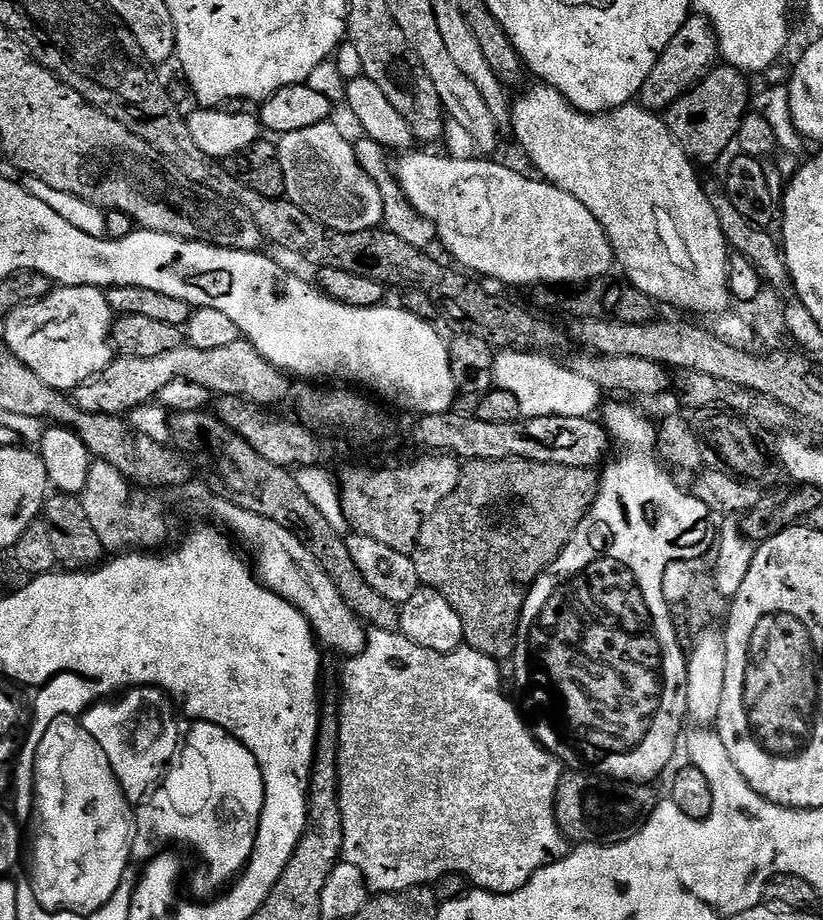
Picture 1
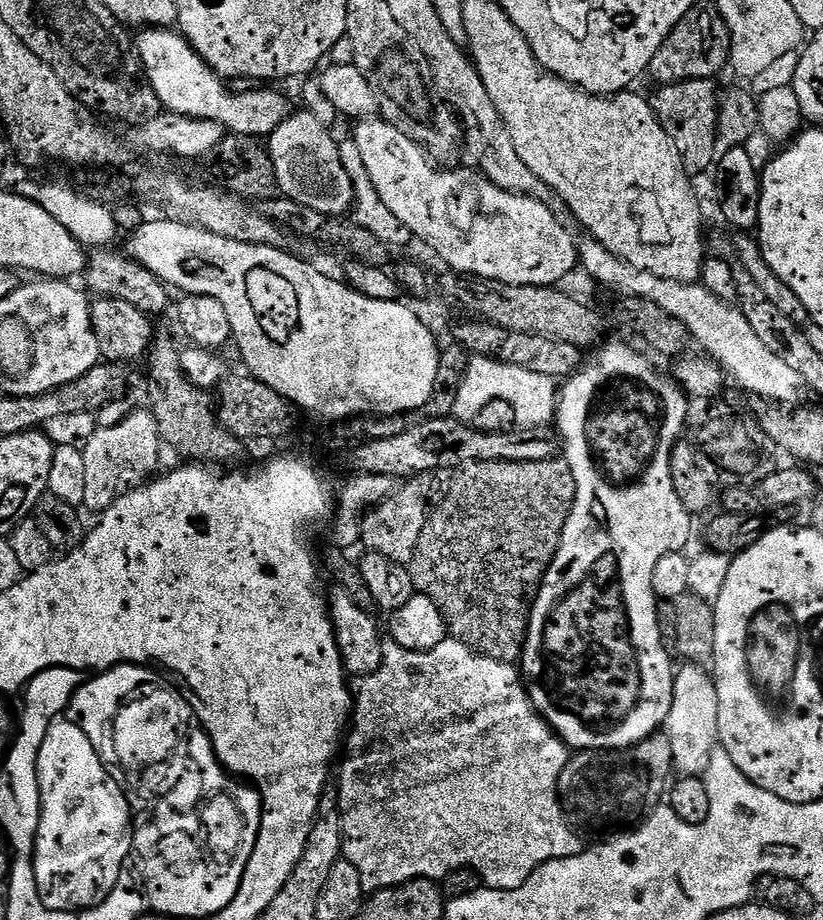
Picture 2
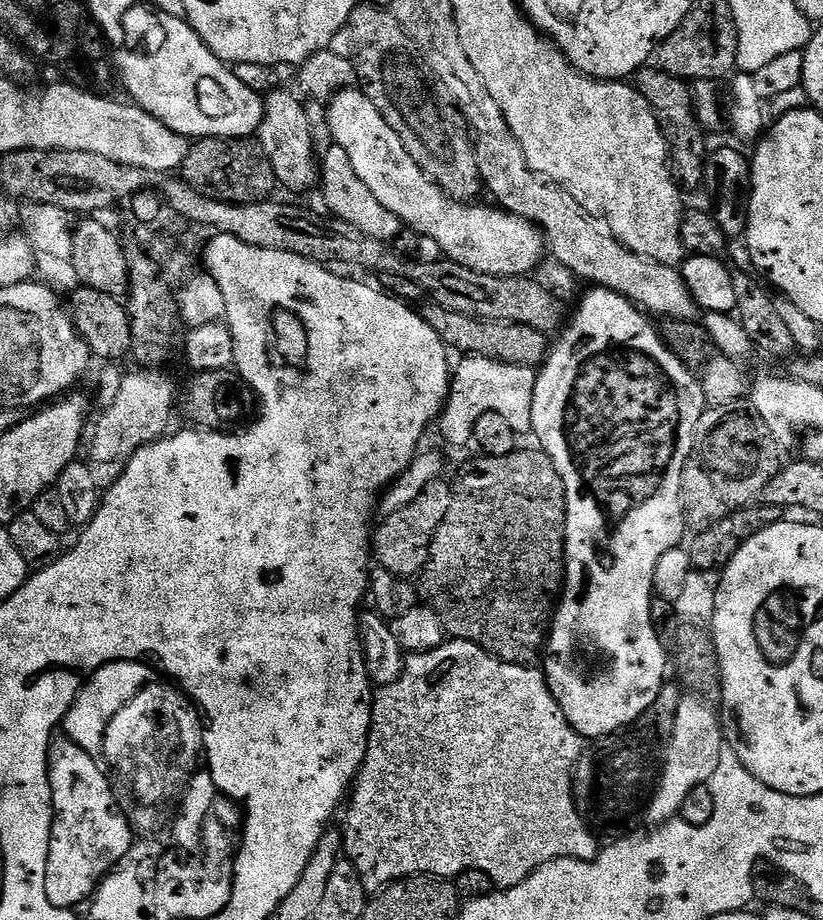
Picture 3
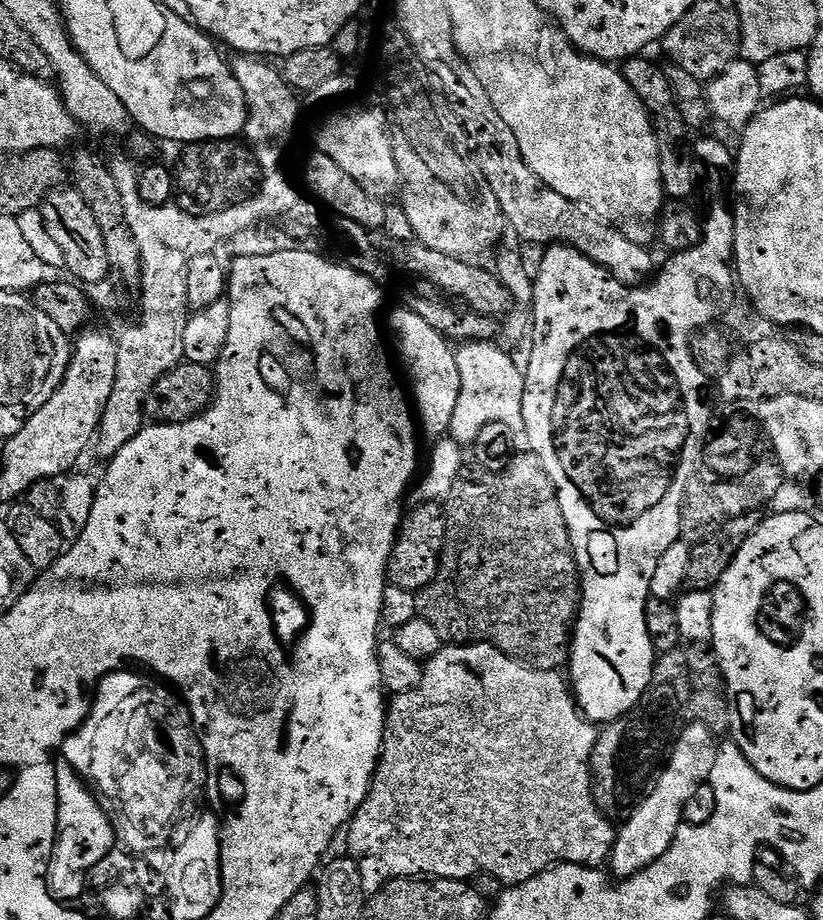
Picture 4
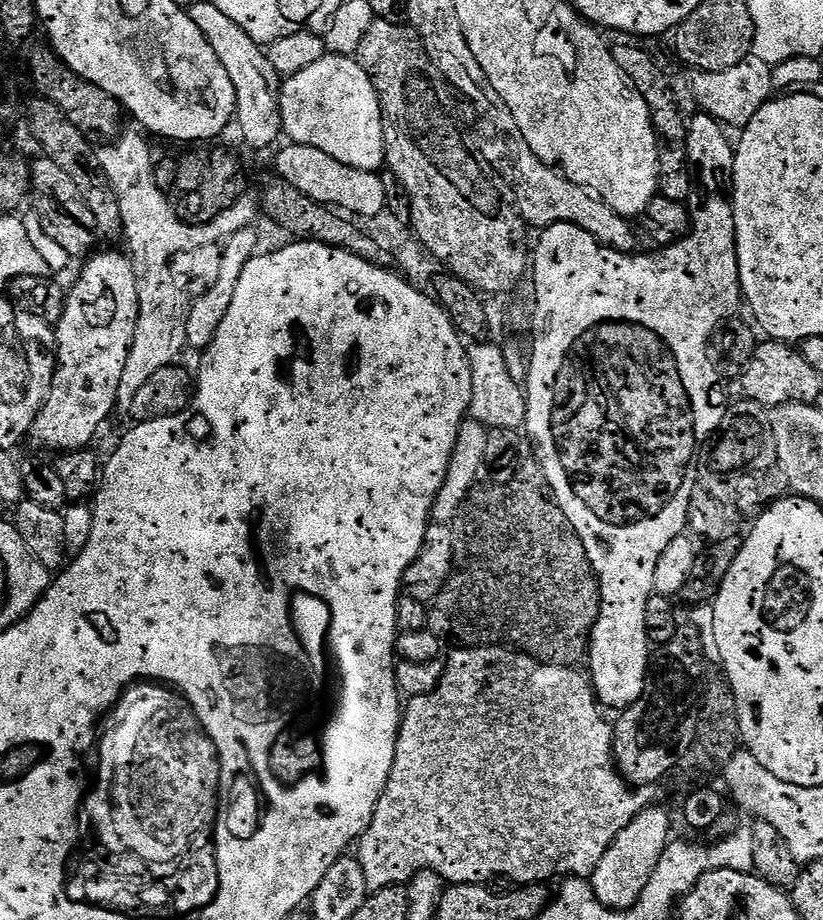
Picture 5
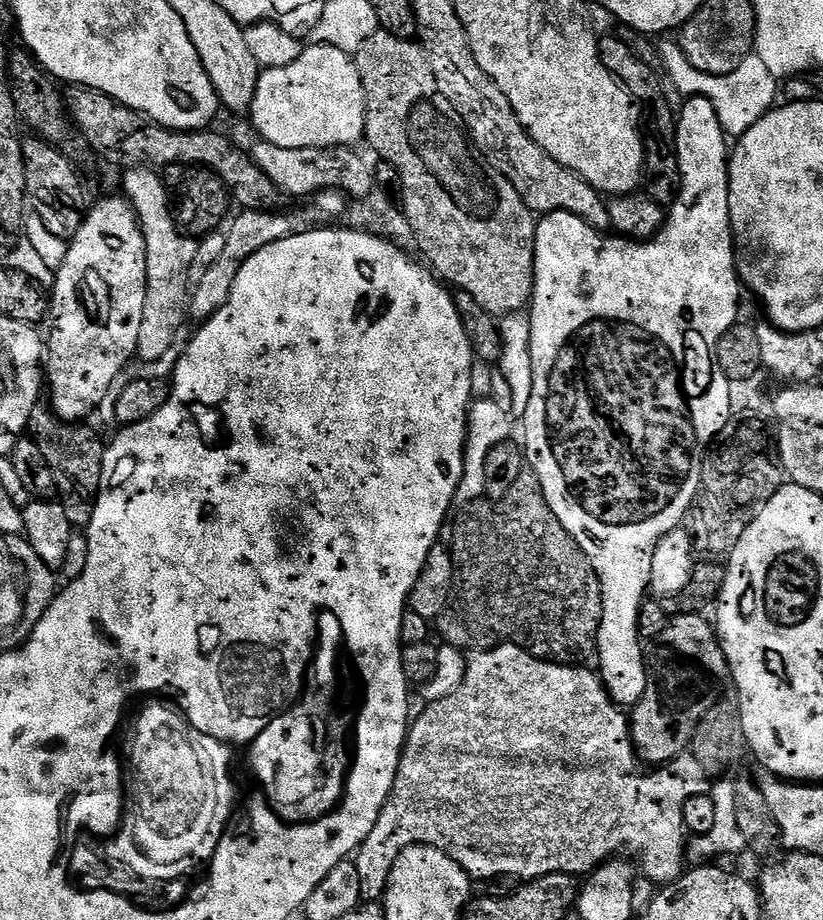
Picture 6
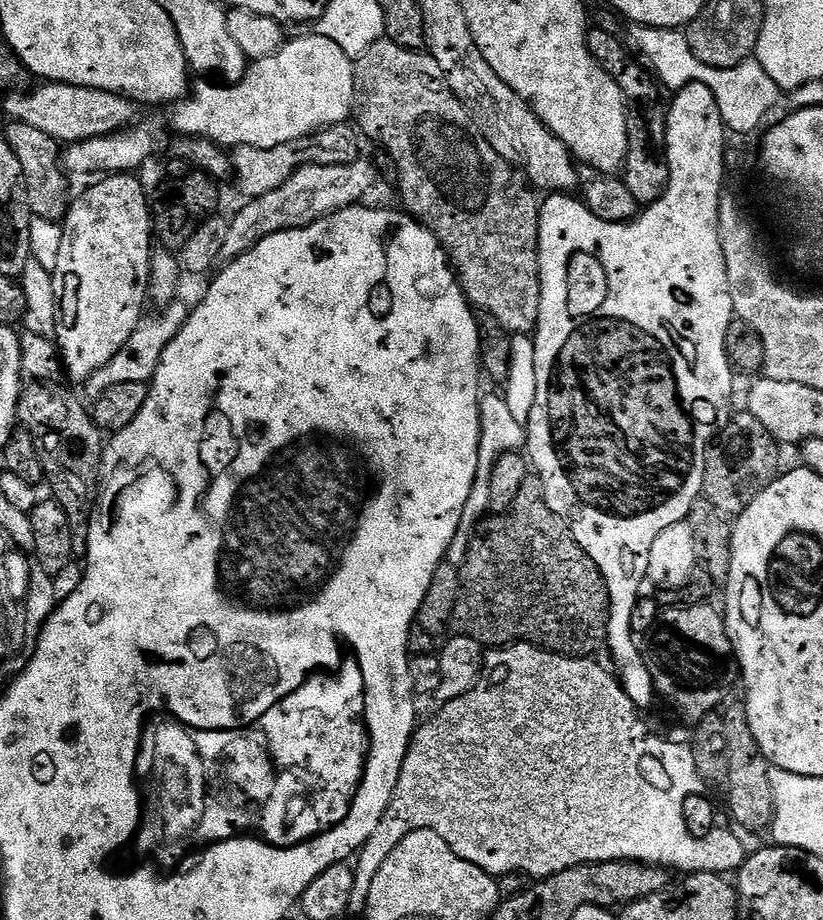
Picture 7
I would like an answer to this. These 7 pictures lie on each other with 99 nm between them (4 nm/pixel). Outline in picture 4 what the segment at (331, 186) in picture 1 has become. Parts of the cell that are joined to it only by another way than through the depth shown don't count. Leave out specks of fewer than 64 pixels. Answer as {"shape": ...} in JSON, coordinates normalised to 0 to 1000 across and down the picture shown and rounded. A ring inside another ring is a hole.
{"shape":[[[295,59],[288,60],[281,66],[279,73],[289,93],[294,93],[294,102],[299,107],[301,130],[296,135],[295,147],[311,167],[311,175],[317,184],[335,183],[350,155],[355,152],[355,142],[365,130],[365,113],[360,110],[361,101],[345,88],[339,73],[329,74],[327,66],[321,63],[307,63]]]}

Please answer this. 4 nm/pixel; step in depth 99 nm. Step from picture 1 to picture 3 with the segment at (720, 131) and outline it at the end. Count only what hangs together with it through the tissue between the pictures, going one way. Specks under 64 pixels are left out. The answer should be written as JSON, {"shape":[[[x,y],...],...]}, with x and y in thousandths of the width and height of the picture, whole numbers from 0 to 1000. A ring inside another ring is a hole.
{"shape":[[[800,72],[779,74],[770,84],[770,95],[780,102],[780,107],[785,107],[802,135],[807,153],[812,155],[812,172],[821,203],[832,210],[843,208],[855,196],[855,183],[858,187],[858,165],[855,170],[858,143],[843,124],[840,95]]]}

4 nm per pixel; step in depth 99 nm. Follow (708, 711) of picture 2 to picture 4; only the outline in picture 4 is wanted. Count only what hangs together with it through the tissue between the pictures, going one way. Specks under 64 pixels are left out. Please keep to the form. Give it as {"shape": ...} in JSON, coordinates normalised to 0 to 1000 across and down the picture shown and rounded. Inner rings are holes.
{"shape":[[[837,785],[821,801],[821,810],[807,840],[797,847],[797,855],[776,874],[768,886],[752,897],[741,927],[741,948],[745,953],[762,954],[787,943],[814,924],[821,904],[831,889],[831,877],[848,854],[861,851],[868,843],[868,828],[872,816],[871,801],[849,785]]]}

